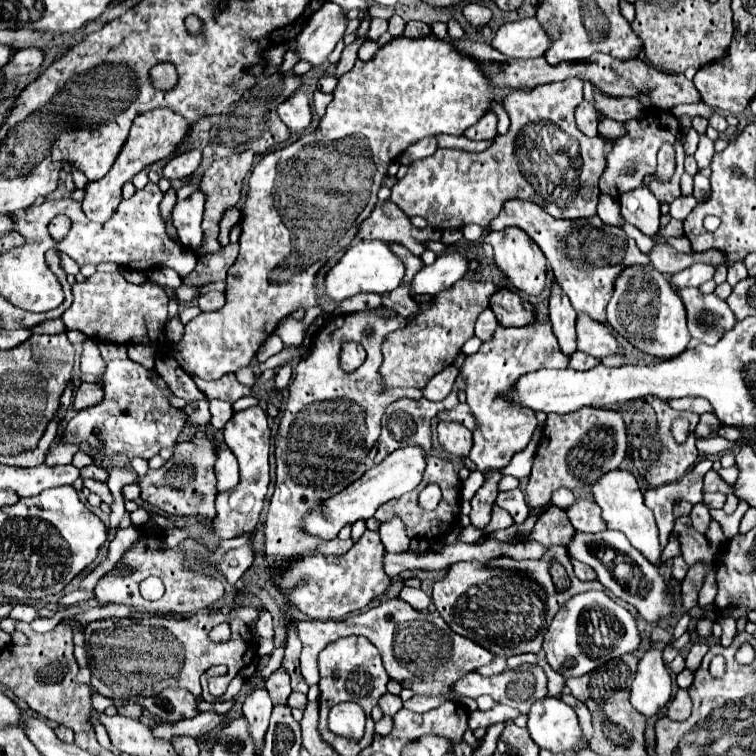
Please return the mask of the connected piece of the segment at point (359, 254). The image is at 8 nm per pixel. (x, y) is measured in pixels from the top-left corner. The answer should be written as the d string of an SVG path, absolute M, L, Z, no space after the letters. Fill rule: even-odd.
M366 240L350 246L346 254L336 262L336 266L328 270L324 278L324 286L326 286L324 294L334 304L362 292L384 294L398 288L402 284L402 276L404 276L404 264L388 250L388 246L378 240Z

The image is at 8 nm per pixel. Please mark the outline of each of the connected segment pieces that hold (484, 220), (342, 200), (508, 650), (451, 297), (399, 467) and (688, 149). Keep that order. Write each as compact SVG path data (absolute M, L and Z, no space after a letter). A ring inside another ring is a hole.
M568 78L564 82L542 84L532 90L508 90L502 98L502 106L510 116L510 128L506 134L498 134L492 140L492 146L484 152L464 152L464 150L436 150L432 156L414 160L408 166L404 178L400 178L392 186L392 200L394 204L412 216L422 216L428 220L432 228L464 228L466 224L474 222L482 228L490 224L492 218L500 214L504 202L508 198L530 200L542 206L554 218L592 218L596 216L596 202L598 202L598 180L604 174L604 150L602 138L584 136L576 122L574 122L574 108L582 100L582 80ZM562 166L578 166L578 174L574 180L574 188L568 190L568 184L562 184Z
M398 36L382 46L372 60L362 62L358 58L354 68L338 80L334 98L318 128L312 134L304 134L298 142L268 152L254 166L242 208L240 254L226 278L226 304L216 312L202 312L186 324L186 332L174 350L180 368L204 380L218 380L228 372L248 366L260 344L276 330L282 318L298 308L316 304L316 272L328 258L346 250L354 240L358 224L368 218L376 204L376 194L388 164L420 138L438 134L462 136L468 126L490 110L492 98L494 94L490 92L490 84L482 76L478 62L460 54L450 42L434 36Z
M550 550L540 560L524 560L514 562L508 558L492 560L488 564L480 562L458 562L452 564L446 578L434 584L432 588L432 602L446 624L460 636L472 638L480 646L492 650L498 656L514 656L524 652L540 652L542 638L558 614L560 606L570 600L574 594L586 590L602 590L612 596L598 580L594 582L580 582L572 568L570 570L570 588L564 592L556 592L552 588L550 566L554 558Z
M462 278L452 286L452 292L436 294L428 310L418 312L408 320L404 328L388 334L382 346L384 362L380 366L384 386L422 390L432 376L454 362L454 358L460 354L462 344L474 336L474 322L478 314L488 308L488 298L494 292L496 286L492 282Z
M406 446L406 448L400 448L396 452L392 452L390 456L386 456L380 464L372 466L370 470L364 472L362 478L358 478L356 482L352 482L350 486L346 486L342 492L338 492L336 496L332 496L330 500L326 500L324 504L324 510L314 510L310 516L306 516L304 520L304 528L314 534L314 536L320 536L324 540L330 540L330 538L336 538L340 528L346 526L346 524L354 524L356 520L364 518L372 518L376 508L392 498L400 498L408 492L412 492L420 480L422 480L422 474L424 474L424 468L426 468L426 462L424 462L424 450L420 450L420 446Z
M690 128L684 133L682 141L686 155L694 155L698 148L699 134L693 128Z

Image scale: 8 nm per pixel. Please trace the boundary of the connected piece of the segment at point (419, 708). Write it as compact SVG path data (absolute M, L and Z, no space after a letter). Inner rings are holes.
M452 694L452 698L428 698L428 696L412 696L406 704L404 704L404 708L408 708L408 710L414 710L414 712L428 712L428 710L432 710L432 708L438 708L440 704L444 704L444 702L450 702L450 700L456 700L456 696Z

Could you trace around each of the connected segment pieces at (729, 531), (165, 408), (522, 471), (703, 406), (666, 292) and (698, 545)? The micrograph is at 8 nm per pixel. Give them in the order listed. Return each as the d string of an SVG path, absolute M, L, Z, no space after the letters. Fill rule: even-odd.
M740 502L738 510L734 514L724 514L722 510L710 510L710 514L724 526L724 536L732 538L732 536L738 534L738 524L740 524L740 518L744 516L746 510L748 510L748 504Z
M100 342L100 352L106 362L104 372L98 376L102 380L104 398L96 406L88 406L68 422L62 440L66 444L88 444L92 450L104 450L104 454L122 454L132 462L132 458L150 460L160 452L160 448L172 448L186 426L184 410L170 404L168 394L154 380L156 370L148 370L126 356L124 344L104 344Z
M536 429L532 440L530 440L530 444L524 450L520 450L520 452L516 452L512 456L510 464L504 468L504 475L516 476L519 480L530 476L530 470L536 456L536 446L540 442L540 436L542 436L542 432Z
M702 398L670 399L668 404L674 410L690 410L690 412L696 412L696 414L712 412L712 406L706 400L702 400Z
M650 264L630 266L618 276L614 284L614 296L608 302L608 324L632 346L660 360L682 354L690 342L682 298L676 290L672 290L664 274Z
M690 528L684 534L678 534L678 544L682 550L682 558L686 560L688 566L692 566L694 562L714 562L716 558L716 550L708 548L708 540L704 534L696 532L694 528Z

